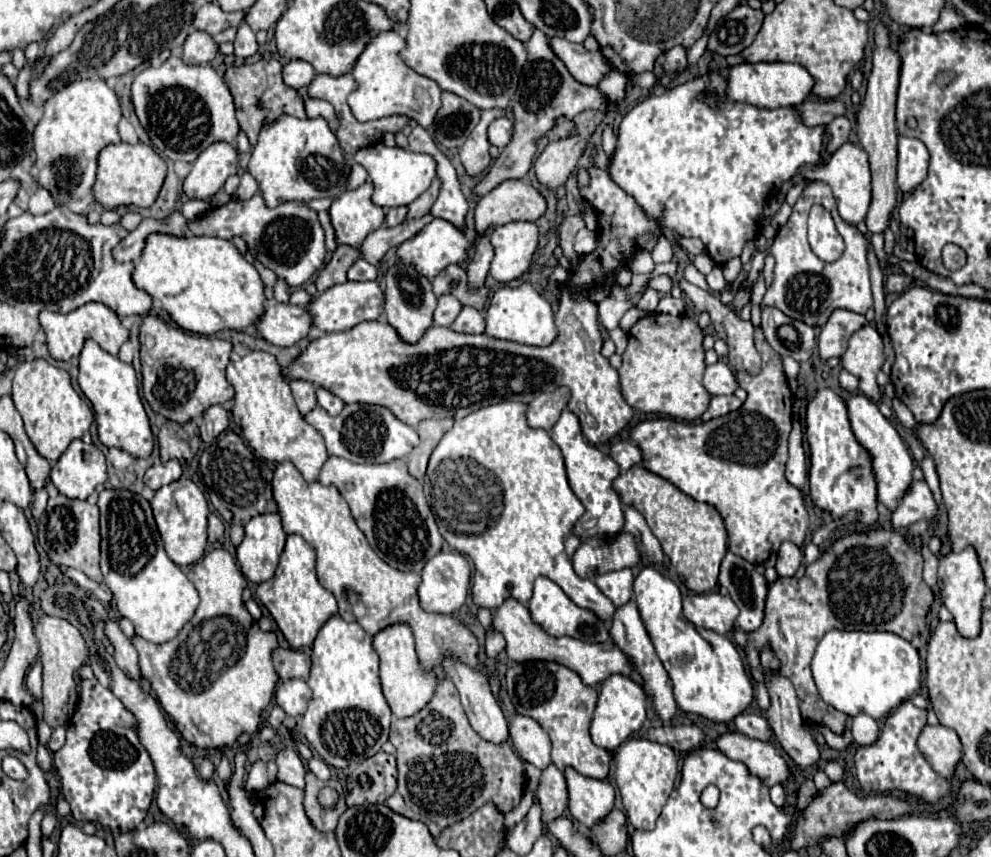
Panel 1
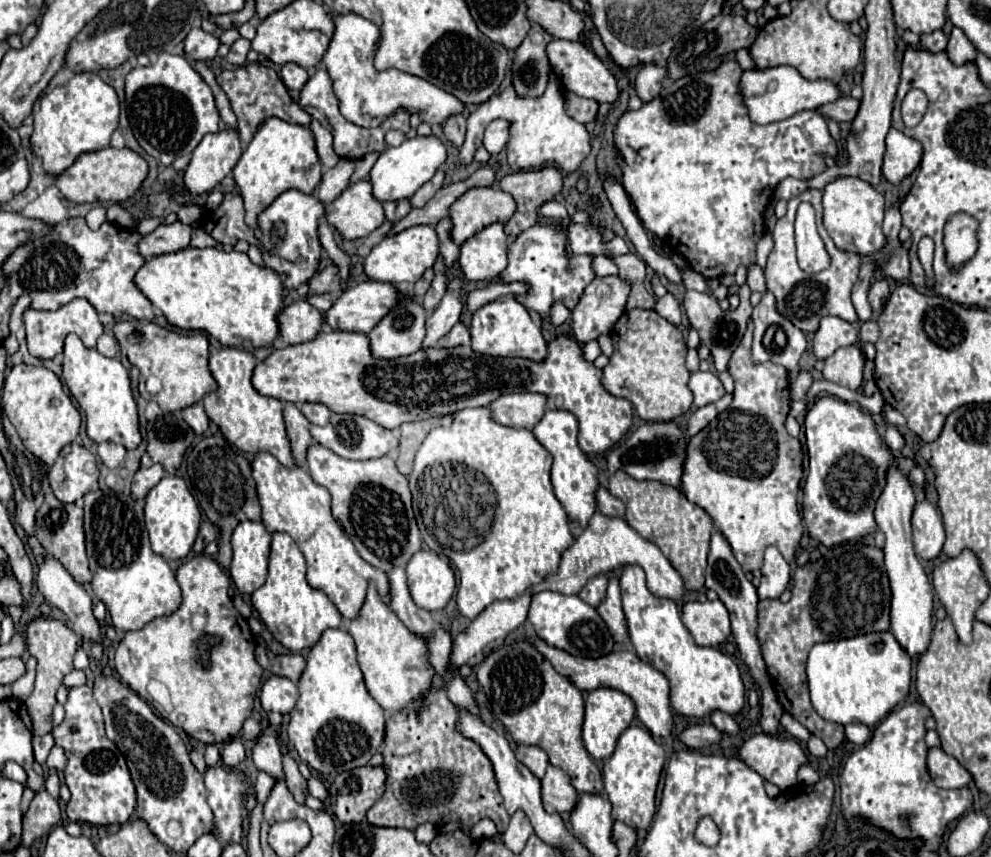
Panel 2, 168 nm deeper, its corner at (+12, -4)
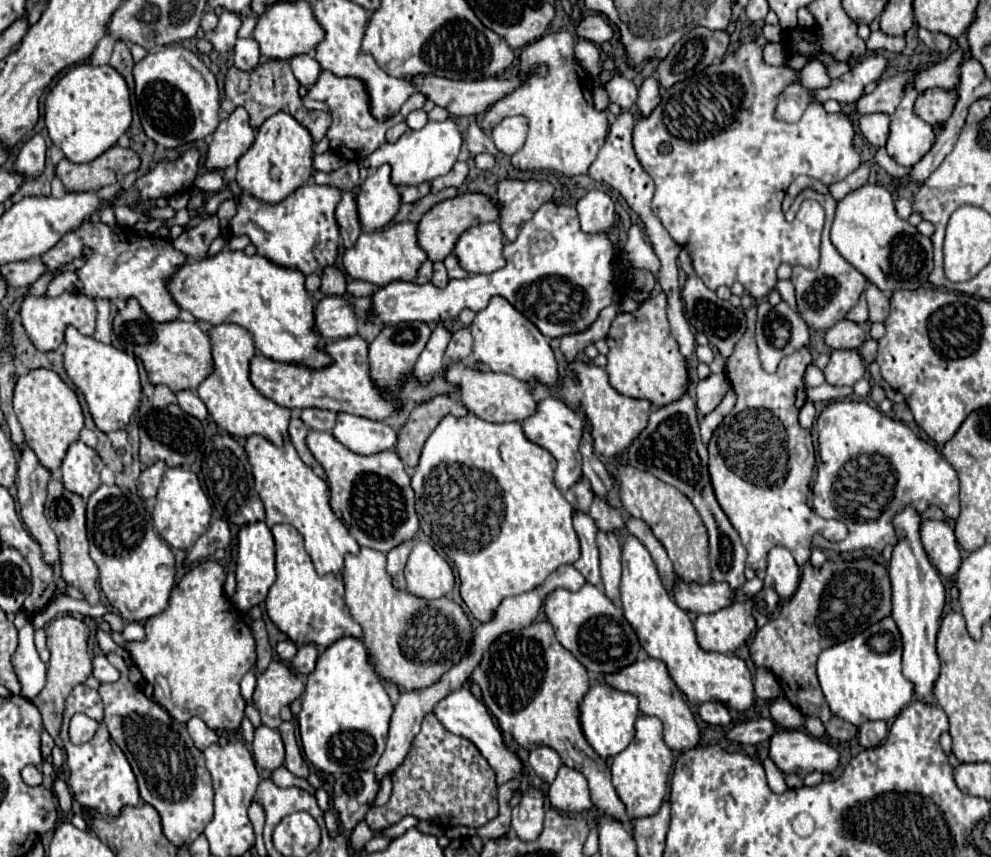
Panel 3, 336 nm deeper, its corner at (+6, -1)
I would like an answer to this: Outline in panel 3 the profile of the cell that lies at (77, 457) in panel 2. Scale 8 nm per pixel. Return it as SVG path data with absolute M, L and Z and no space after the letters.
M75 441L63 459L63 487L75 495L89 497L99 485L99 473L103 469L103 461L95 449L87 447L81 441Z

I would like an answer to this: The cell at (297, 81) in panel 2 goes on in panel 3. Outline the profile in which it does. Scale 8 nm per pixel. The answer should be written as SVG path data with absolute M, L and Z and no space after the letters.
M297 55L291 59L291 69L293 69L293 75L297 77L297 81L305 87L311 87L319 73L321 73L321 67L319 63L311 57L311 55Z

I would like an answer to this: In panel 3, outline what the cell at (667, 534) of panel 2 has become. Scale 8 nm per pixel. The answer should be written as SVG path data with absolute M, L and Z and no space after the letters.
M629 465L619 467L619 495L625 511L631 517L637 517L649 525L653 535L661 541L669 559L675 567L675 573L681 575L689 583L709 583L711 569L709 569L709 541L707 529L693 507L693 503L675 487L661 483L657 477L649 475L647 471L637 471Z

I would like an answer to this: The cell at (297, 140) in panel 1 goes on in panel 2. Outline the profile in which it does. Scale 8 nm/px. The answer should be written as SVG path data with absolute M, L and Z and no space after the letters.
M267 118L259 124L247 150L241 154L233 168L233 178L239 194L245 200L245 222L257 226L257 216L283 192L295 188L301 192L313 192L321 182L321 162L315 152L315 140L309 128L283 122L281 118Z

